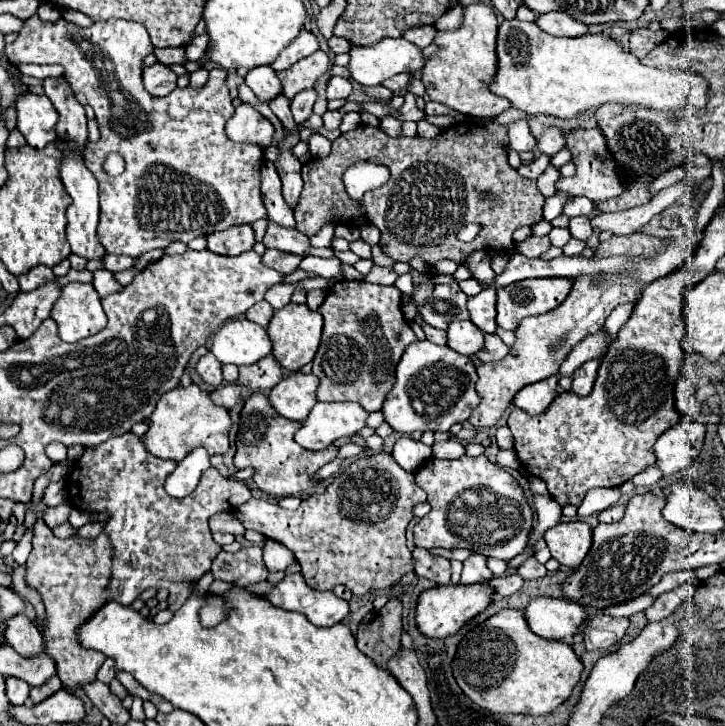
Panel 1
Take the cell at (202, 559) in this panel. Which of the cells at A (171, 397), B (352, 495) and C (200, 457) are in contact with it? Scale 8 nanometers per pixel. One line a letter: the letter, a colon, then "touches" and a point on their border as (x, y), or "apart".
A: touches (153, 454)
B: touches (243, 502)
C: touches (187, 494)

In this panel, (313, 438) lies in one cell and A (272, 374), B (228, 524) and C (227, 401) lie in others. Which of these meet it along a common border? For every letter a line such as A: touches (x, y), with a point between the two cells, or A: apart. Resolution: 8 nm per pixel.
A: apart
B: apart
C: apart

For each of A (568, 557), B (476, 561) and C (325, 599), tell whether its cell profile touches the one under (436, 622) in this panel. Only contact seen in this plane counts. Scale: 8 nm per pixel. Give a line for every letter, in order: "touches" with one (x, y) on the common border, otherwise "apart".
A: apart
B: touches (474, 583)
C: apart

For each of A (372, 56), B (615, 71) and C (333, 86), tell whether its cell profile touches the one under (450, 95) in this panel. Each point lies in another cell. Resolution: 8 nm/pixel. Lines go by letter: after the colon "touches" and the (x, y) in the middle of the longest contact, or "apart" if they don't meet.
A: touches (424, 61)
B: touches (495, 72)
C: apart

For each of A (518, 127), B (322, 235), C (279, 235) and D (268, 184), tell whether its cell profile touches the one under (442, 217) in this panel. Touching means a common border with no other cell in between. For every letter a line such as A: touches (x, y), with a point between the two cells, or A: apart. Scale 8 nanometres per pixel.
A: touches (507, 135)
B: touches (322, 226)
C: touches (301, 232)
D: touches (294, 218)

